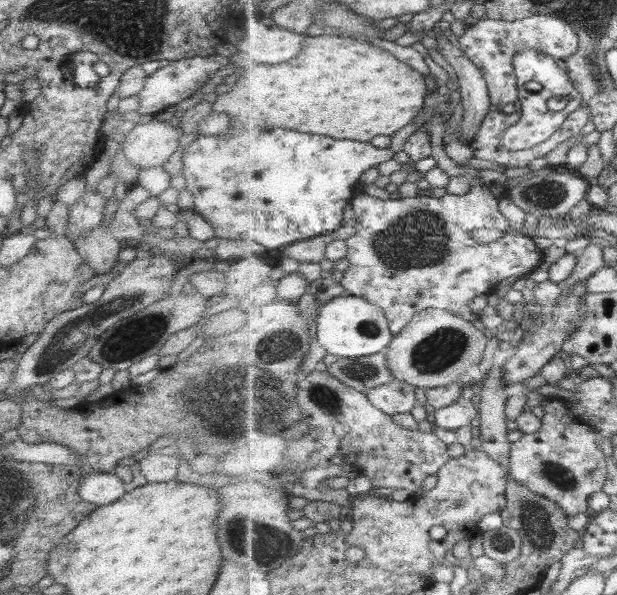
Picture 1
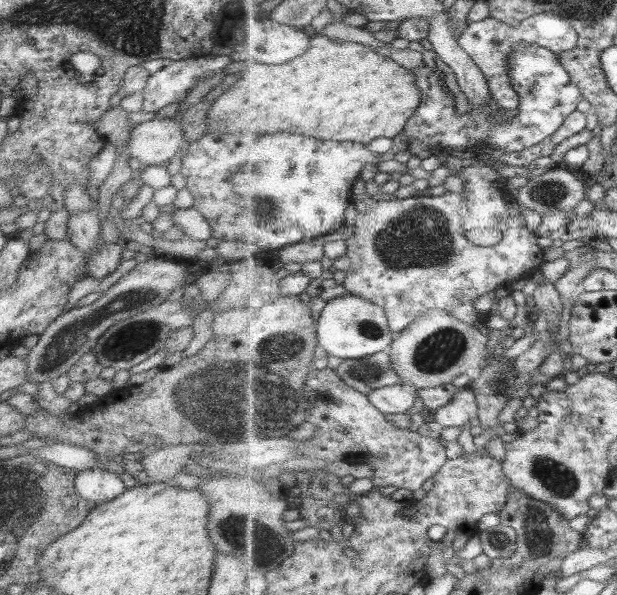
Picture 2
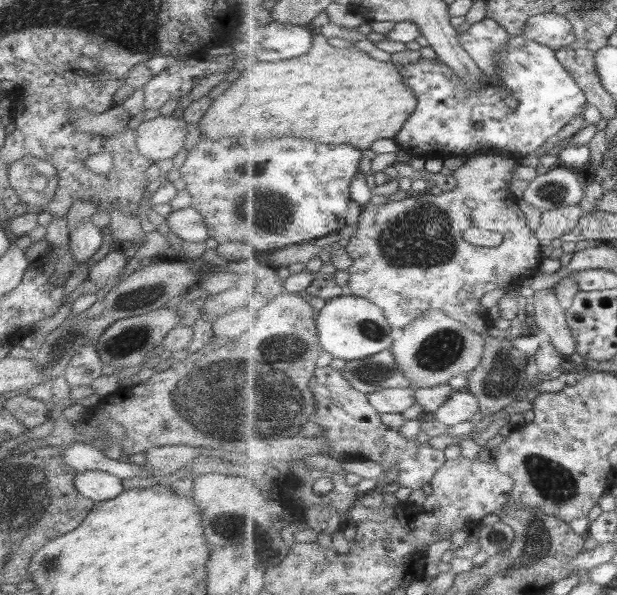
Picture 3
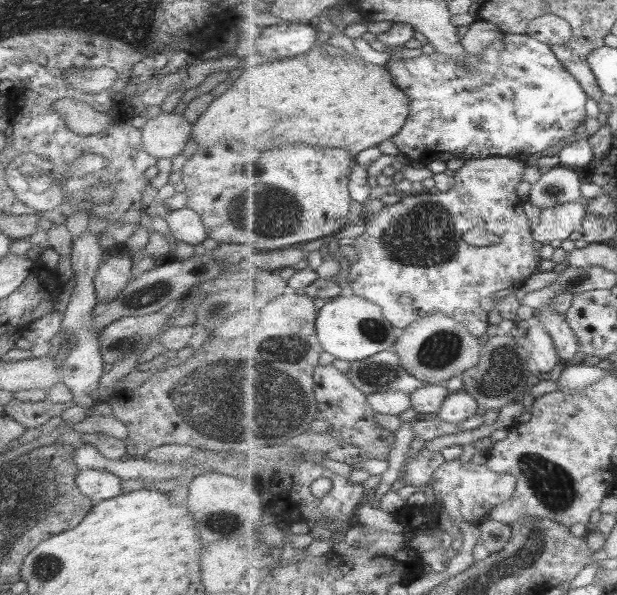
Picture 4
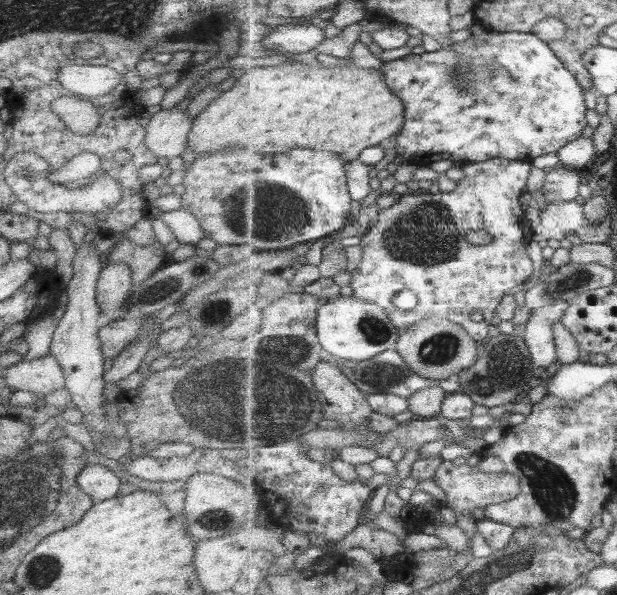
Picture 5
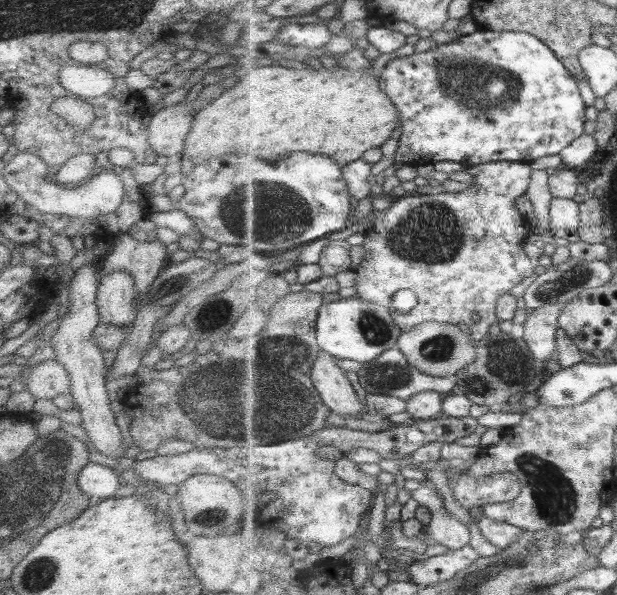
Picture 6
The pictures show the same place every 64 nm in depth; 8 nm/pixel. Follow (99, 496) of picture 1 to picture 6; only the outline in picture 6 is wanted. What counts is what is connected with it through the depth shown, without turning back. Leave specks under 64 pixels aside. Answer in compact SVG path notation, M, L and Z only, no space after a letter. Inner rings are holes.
M87 462L79 474L77 484L79 489L89 495L93 501L103 500L114 496L119 489L119 476L115 470L102 464Z

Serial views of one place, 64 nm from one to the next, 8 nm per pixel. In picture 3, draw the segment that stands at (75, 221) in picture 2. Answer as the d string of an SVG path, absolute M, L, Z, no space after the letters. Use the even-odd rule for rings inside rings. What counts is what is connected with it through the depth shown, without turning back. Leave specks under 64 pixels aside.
M89 218L70 229L68 247L75 264L89 260L101 246L101 242L101 233Z

